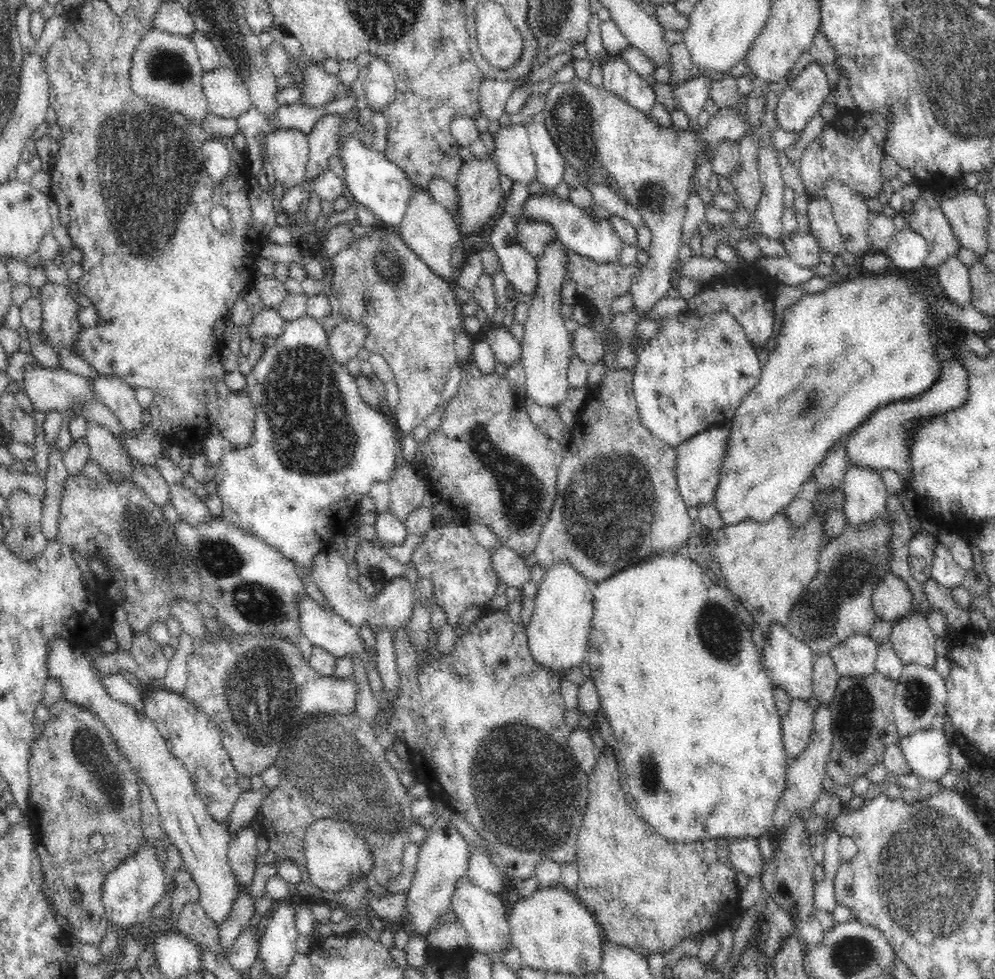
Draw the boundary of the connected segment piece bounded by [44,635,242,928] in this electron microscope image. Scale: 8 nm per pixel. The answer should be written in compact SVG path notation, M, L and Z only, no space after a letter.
M61 635L54 636L48 642L48 654L44 658L46 678L57 680L62 687L62 698L73 708L88 709L112 737L118 750L124 755L137 776L148 785L159 811L161 826L170 841L178 848L183 867L192 875L200 890L199 903L206 915L219 926L229 916L233 904L239 896L240 887L228 864L229 842L234 832L225 823L216 822L206 810L191 774L181 760L169 751L167 741L144 711L127 702L114 700L102 683L102 677L94 670L81 649L74 649L71 641Z

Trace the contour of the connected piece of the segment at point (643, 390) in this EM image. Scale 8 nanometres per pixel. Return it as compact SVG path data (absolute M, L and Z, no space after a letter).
M718 310L716 312L708 312L708 314L695 314L688 311L687 314L676 314L676 316L665 316L663 324L660 326L656 336L646 341L640 350L639 358L631 367L633 374L633 392L638 402L638 411L640 411L640 421L644 427L648 428L659 440L666 442L668 445L678 448L680 445L686 445L692 438L708 429L715 429L723 424L730 424L736 416L738 410L744 400L755 389L761 377L762 364L756 353L757 347L751 343L751 339L747 337L746 330L739 323L739 319L734 314L730 314L727 310Z

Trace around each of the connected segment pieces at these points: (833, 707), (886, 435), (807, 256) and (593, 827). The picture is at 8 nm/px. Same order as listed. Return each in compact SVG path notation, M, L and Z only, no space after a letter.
M877 671L870 675L839 679L833 701L828 706L832 713L833 746L826 774L833 779L835 787L852 785L859 776L882 763L887 745L898 742L901 736L890 711L896 689L895 679L888 679Z
M952 352L950 358L943 364L939 380L926 394L911 401L899 401L887 407L880 407L867 422L853 431L845 444L850 464L870 467L876 471L894 470L907 485L914 477L910 454L916 430L936 416L964 407L968 402L968 395L970 395L968 371L963 360L959 360L959 356Z
M800 231L791 237L783 236L780 241L787 256L800 266L812 268L820 264L820 253L823 252L823 248L812 233Z
M604 746L602 750L598 751L597 763L592 774L589 774L588 788L589 797L585 804L587 809L583 816L583 823L580 827L577 838L577 864L578 873L580 874L580 884L578 884L575 892L580 898L580 901L596 916L598 923L603 929L606 939L613 944L619 946L626 946L634 952L647 956L652 953L668 953L672 948L678 947L678 944L686 938L695 938L698 934L706 934L708 932L715 932L722 926L734 925L741 914L740 896L743 891L736 882L736 868L732 864L729 855L729 838L715 838L710 840L698 840L694 842L674 842L670 838L666 838L662 834L656 833L647 822L640 818L638 810L634 811L628 804L626 796L622 791L622 782L620 783L620 773L616 766L616 755L610 746Z

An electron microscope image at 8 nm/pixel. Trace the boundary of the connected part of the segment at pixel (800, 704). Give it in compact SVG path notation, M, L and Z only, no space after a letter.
M793 699L788 714L781 717L783 741L789 759L796 758L808 746L814 713L809 701Z

